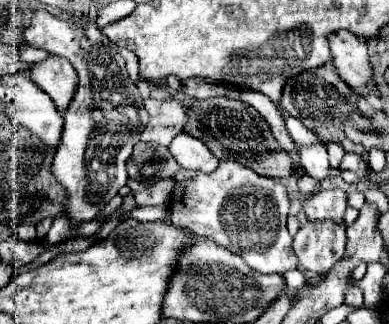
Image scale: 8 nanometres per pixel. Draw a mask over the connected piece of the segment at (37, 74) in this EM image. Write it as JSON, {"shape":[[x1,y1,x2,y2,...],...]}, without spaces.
{"shape":[[54,55,54,59,36,63,32,67,30,79,52,97,52,101,62,113,68,109,76,93,78,77,76,77,76,69,64,57]]}

